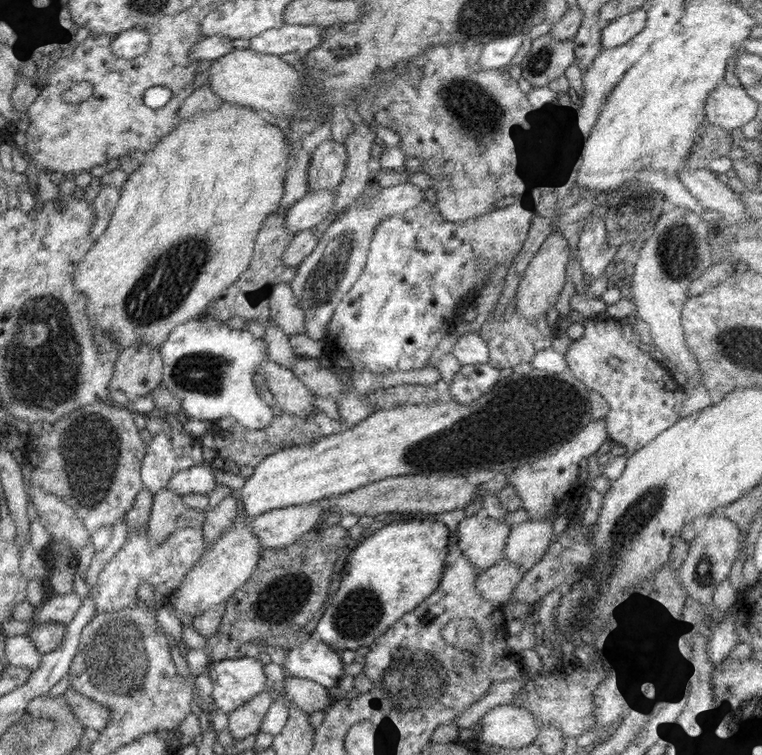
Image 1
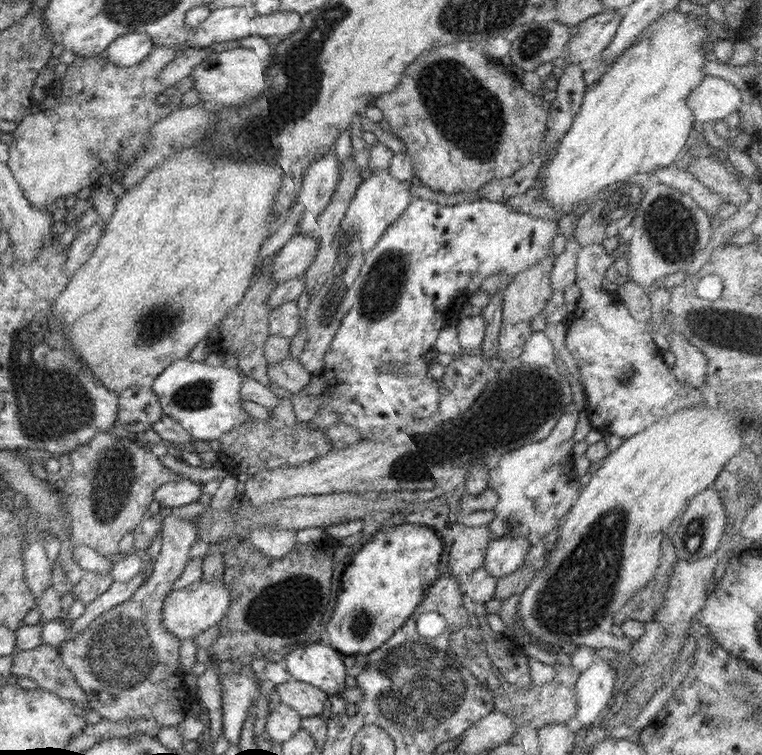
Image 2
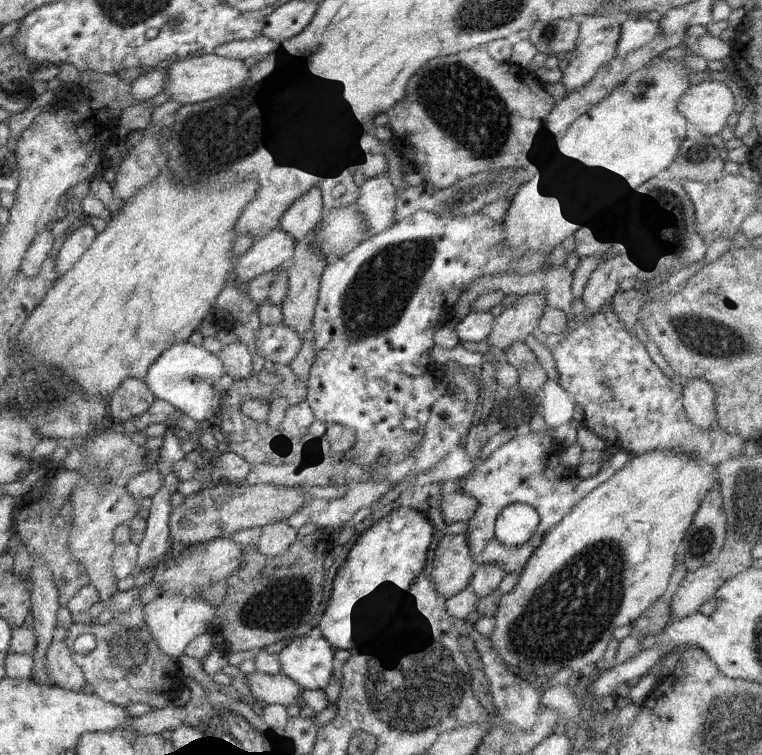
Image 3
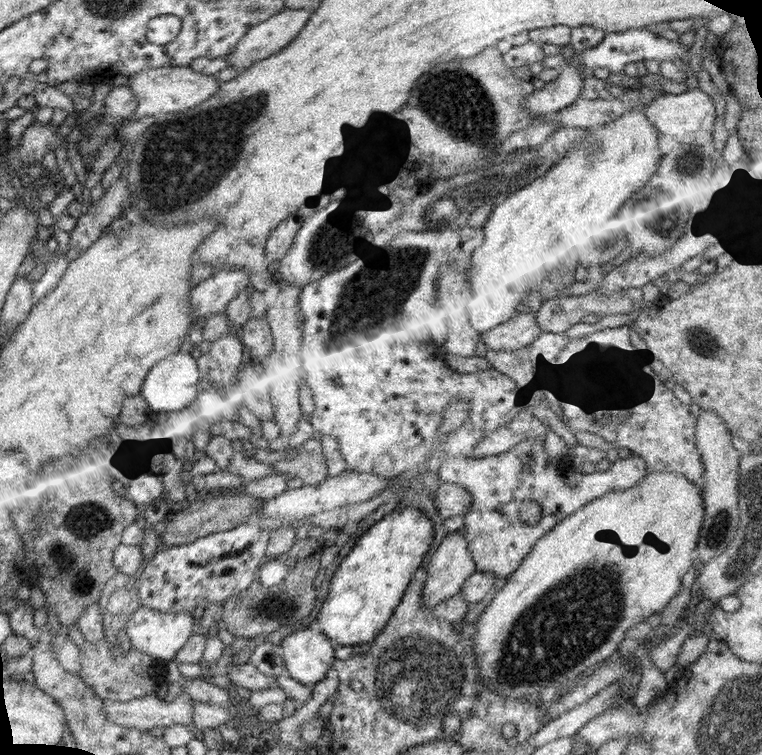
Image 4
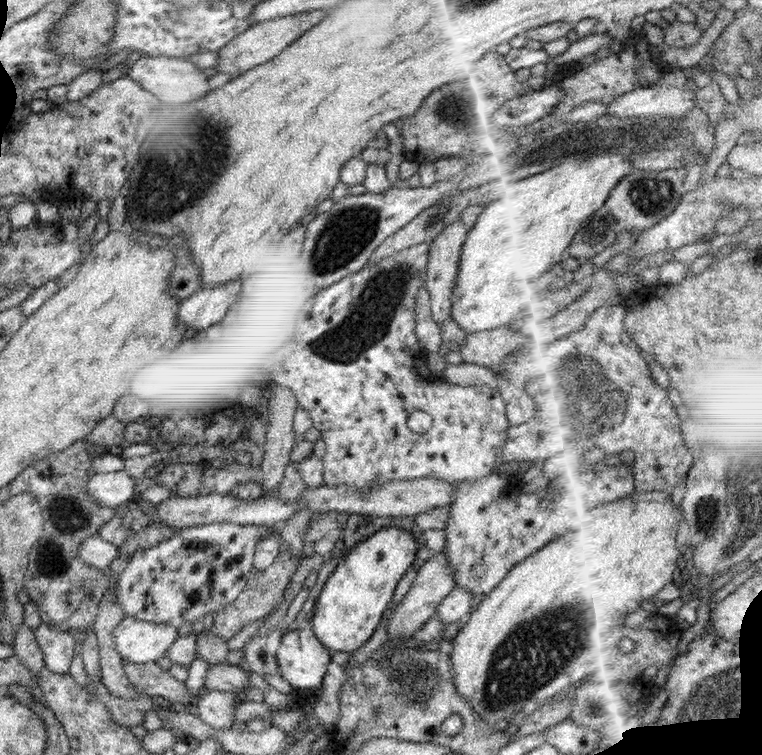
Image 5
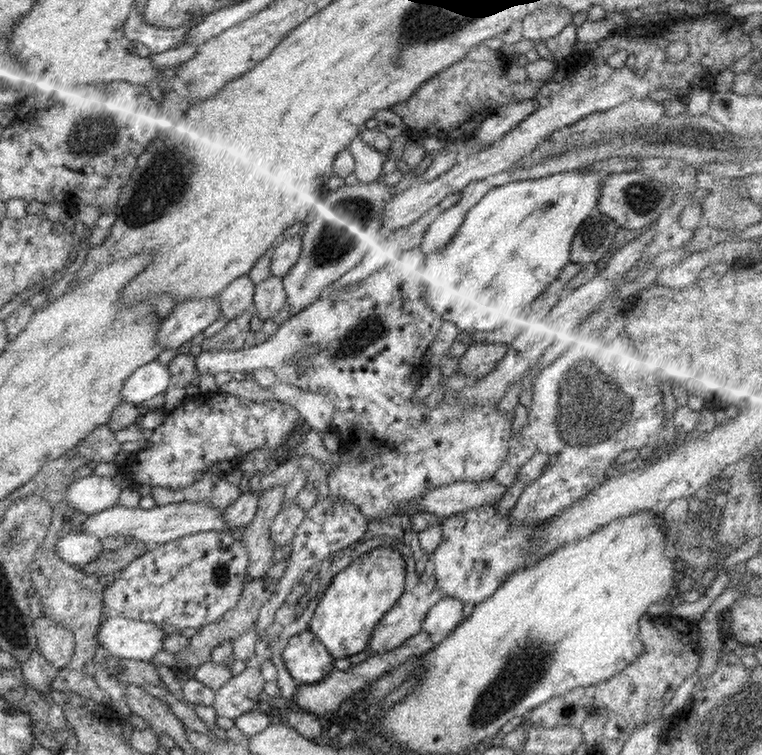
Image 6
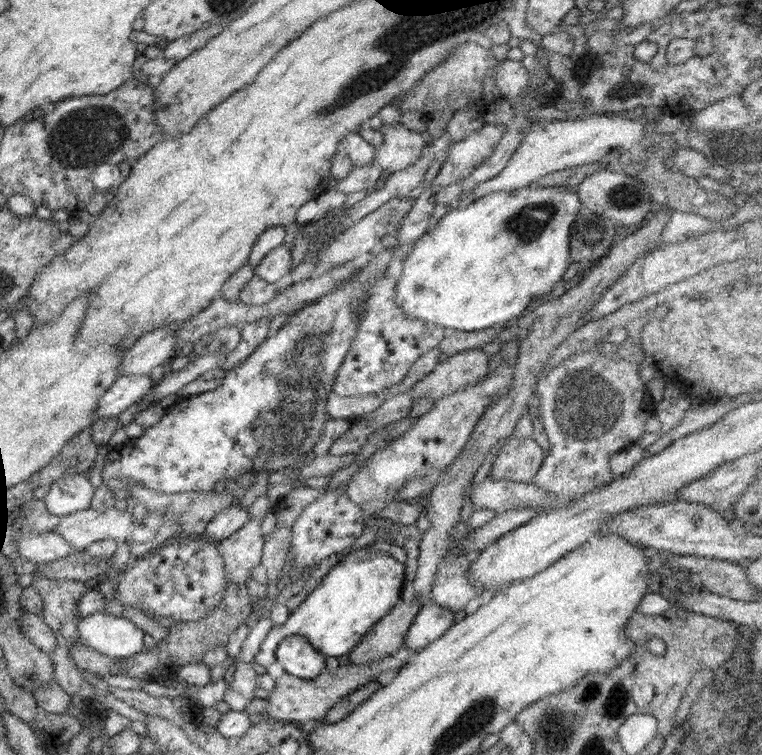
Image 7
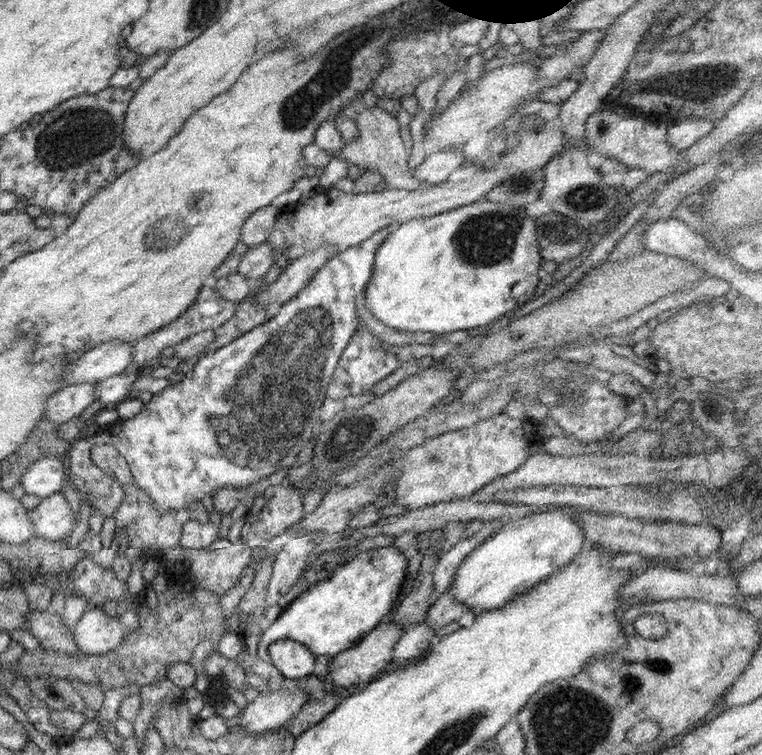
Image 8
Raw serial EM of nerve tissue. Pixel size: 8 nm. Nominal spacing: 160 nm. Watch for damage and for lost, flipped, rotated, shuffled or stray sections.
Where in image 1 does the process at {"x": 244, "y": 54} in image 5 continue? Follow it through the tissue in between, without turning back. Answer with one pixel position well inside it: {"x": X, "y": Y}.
{"x": 309, "y": 10}

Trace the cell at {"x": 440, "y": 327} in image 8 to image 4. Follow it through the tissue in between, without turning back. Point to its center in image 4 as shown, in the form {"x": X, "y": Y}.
{"x": 528, "y": 235}

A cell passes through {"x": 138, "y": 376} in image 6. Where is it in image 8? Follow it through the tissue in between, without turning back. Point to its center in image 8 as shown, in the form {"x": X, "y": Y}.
{"x": 68, "y": 403}

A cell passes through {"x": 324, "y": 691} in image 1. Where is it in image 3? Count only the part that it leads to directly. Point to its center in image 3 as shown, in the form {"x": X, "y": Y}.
{"x": 281, "y": 690}

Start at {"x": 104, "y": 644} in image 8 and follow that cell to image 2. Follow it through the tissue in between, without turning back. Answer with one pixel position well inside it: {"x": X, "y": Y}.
{"x": 189, "y": 610}

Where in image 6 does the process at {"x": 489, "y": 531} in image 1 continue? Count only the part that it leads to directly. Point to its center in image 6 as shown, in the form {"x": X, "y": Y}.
{"x": 405, "y": 621}

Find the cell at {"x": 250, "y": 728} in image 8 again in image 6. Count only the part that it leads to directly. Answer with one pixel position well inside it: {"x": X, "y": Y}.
{"x": 326, "y": 698}

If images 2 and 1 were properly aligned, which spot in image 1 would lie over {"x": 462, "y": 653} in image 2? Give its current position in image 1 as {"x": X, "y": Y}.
{"x": 457, "y": 648}

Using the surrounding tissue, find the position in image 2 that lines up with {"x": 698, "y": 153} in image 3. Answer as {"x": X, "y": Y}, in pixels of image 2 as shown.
{"x": 693, "y": 148}

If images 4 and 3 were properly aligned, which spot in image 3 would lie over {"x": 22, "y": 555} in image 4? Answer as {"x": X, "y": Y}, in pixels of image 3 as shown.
{"x": 7, "y": 553}

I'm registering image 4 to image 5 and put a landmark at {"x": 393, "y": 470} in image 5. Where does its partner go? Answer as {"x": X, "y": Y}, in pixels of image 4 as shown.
{"x": 403, "y": 461}

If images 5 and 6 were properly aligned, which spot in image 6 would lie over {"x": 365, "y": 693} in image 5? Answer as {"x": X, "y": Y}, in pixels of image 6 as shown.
{"x": 369, "y": 694}

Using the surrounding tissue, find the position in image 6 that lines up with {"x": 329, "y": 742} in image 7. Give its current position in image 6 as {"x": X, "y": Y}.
{"x": 333, "y": 744}

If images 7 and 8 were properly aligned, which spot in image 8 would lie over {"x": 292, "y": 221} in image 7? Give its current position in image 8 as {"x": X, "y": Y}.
{"x": 281, "y": 214}

